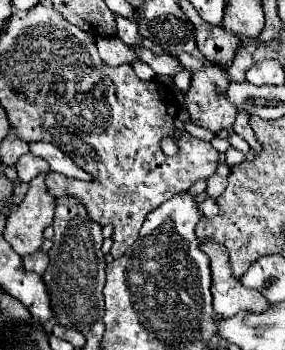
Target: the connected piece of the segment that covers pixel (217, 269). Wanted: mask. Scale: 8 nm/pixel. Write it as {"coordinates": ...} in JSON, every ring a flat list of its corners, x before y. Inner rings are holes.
{"coordinates":[[200,241,200,249,210,259,212,271,212,295,214,295,214,311,222,317,232,317,238,311,266,311,268,301,258,291,250,291,242,287,242,283,232,275,228,251,216,241]]}

